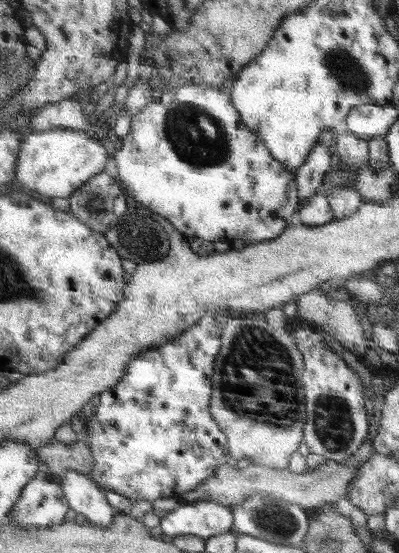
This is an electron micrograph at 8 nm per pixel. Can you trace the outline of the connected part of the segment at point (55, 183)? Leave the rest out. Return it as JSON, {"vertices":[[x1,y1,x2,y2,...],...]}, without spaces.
{"vertices":[[72,128,52,129,25,137,19,154,20,164,16,182,27,192,36,191,47,197,70,198,82,185,111,169,113,154,102,144,100,137]]}

